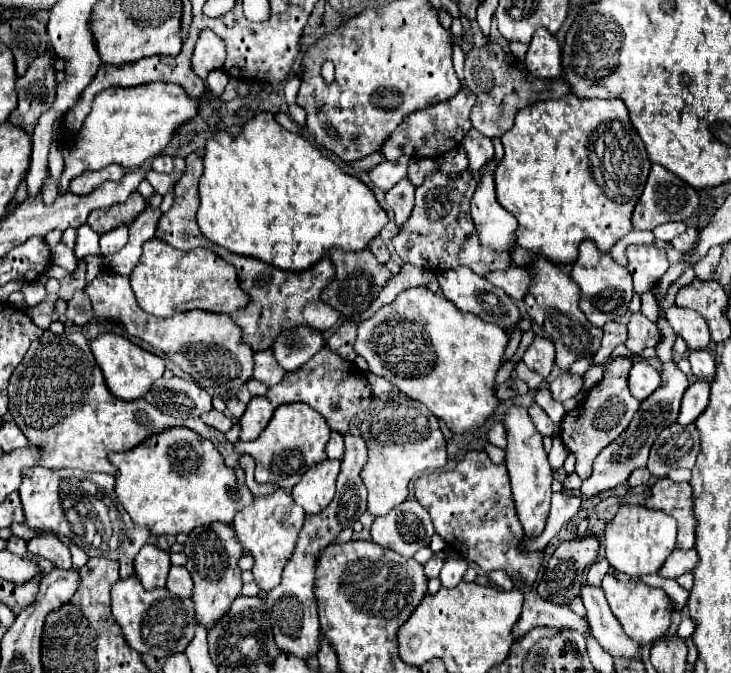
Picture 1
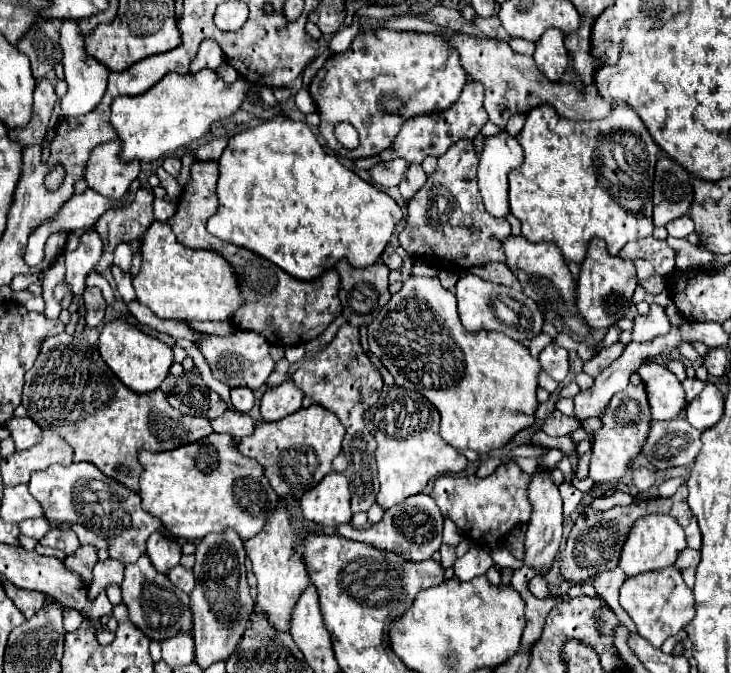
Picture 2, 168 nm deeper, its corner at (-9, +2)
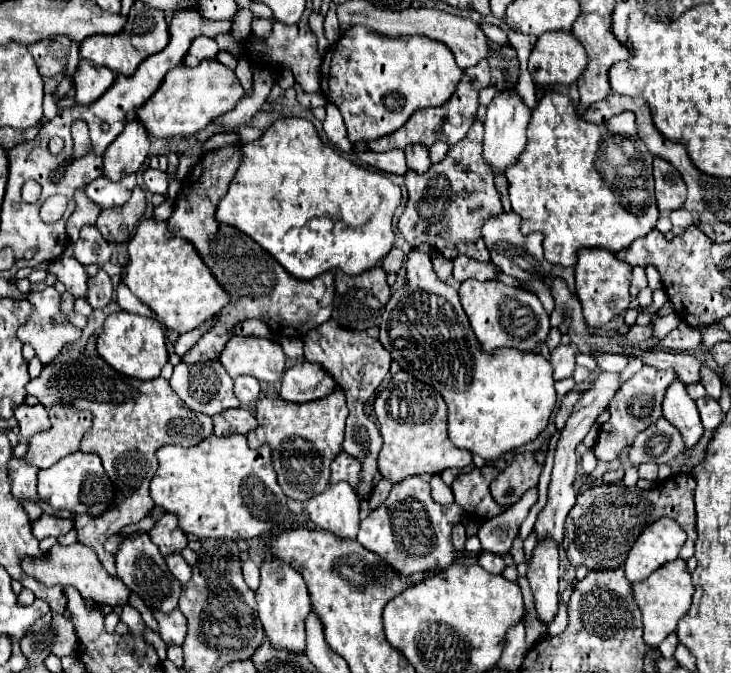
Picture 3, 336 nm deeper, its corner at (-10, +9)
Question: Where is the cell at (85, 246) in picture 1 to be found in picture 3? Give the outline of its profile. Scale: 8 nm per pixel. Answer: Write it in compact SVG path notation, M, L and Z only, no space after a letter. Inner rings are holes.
M84 225L80 229L80 239L74 245L74 257L82 263L82 265L104 265L112 255L112 249L108 245L108 241L104 241L104 237L98 233L96 225Z

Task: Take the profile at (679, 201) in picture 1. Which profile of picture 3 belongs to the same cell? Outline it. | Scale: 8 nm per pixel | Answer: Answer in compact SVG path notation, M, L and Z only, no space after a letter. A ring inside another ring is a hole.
M654 159L654 181L656 181L656 201L660 213L670 213L684 205L686 185L678 171L662 159Z

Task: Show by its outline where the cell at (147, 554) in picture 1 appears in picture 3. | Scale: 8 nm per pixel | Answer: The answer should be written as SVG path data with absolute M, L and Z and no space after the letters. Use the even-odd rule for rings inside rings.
M164 513L162 519L156 521L154 529L150 531L150 539L160 547L164 557L170 553L180 553L188 545L186 535L182 529L178 529L178 517L174 513Z

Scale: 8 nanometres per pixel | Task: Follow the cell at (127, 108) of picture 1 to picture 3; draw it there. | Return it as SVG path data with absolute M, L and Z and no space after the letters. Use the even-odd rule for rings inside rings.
M206 59L198 67L178 67L172 69L164 85L156 91L154 97L138 111L138 121L154 137L172 137L172 135L192 135L212 123L218 115L228 113L236 107L238 99L244 95L244 89L232 69L218 63L216 59Z

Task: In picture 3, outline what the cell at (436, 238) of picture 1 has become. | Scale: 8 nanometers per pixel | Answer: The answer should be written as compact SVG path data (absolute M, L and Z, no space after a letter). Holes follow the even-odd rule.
M476 119L468 135L458 141L458 145L452 145L440 163L422 175L414 171L406 173L408 203L400 215L398 229L412 247L428 243L448 259L468 255L476 261L490 261L490 251L482 241L480 227L490 213L502 213L502 203L494 185L494 173L482 157L482 141L484 123Z

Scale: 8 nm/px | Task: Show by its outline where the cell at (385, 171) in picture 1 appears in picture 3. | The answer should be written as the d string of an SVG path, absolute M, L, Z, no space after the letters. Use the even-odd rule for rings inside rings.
M390 149L386 153L382 153L382 157L378 155L378 161L376 159L376 153L370 153L366 155L368 163L370 165L376 165L378 169L382 169L384 173L396 173L396 175L404 175L408 171L406 167L406 159L404 159L404 151L402 149ZM374 157L374 159L372 159Z

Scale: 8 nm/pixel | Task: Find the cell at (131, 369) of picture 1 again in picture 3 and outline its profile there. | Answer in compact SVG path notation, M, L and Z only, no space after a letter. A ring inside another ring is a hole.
M116 311L108 315L104 321L102 333L98 337L98 355L122 375L136 379L154 379L160 375L162 367L168 361L164 329L152 317L134 315L128 311Z

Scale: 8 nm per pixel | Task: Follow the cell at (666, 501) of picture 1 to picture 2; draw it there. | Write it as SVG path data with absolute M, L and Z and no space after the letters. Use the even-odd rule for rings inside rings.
M681 484L679 490L671 496L671 498L651 498L645 502L633 502L629 506L615 506L611 510L605 512L597 512L593 508L585 508L585 512L575 520L569 540L565 544L565 550L559 554L559 570L561 576L571 582L571 584L583 584L583 582L591 582L595 580L595 576L603 570L601 566L609 566L609 570L613 570L619 562L619 554L621 554L621 544L625 542L625 536L629 532L629 524L633 524L633 520L643 518L647 514L671 514L683 528L687 534L687 546L689 548L701 548L701 532L697 528L697 518L693 516L689 504L687 504L687 484Z

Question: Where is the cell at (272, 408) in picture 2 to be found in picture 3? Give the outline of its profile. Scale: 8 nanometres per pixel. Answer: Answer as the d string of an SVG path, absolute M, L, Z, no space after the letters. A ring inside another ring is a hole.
M302 361L284 373L280 395L286 401L304 403L304 401L322 399L330 395L336 387L338 383L326 369L322 369L318 363Z

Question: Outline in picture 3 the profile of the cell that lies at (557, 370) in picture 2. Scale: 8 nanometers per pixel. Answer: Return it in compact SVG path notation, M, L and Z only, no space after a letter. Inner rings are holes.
M558 345L552 351L552 359L550 359L552 367L554 367L554 379L566 379L572 377L574 367L576 367L576 353L570 345Z

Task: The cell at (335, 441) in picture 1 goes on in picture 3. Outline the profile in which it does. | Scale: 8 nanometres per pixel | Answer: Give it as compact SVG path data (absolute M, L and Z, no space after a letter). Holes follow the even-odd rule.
M340 451L334 461L332 461L332 477L330 477L330 483L340 483L340 481L346 481L352 485L352 489L358 493L358 483L360 483L360 471L362 471L362 465L356 457L352 457L350 453L346 451Z

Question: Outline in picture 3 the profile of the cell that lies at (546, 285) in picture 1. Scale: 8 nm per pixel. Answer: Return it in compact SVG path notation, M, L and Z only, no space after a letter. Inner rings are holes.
M498 213L498 215L490 215L484 225L482 225L482 237L484 243L490 251L490 257L494 261L494 265L504 271L506 275L512 275L518 281L528 281L530 277L542 277L544 281L550 281L554 275L548 271L552 269L552 265L544 259L544 251L542 251L542 233L532 233L532 235L522 235L520 233L520 217L510 213Z

